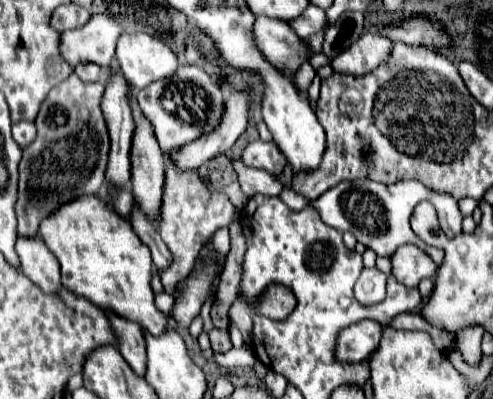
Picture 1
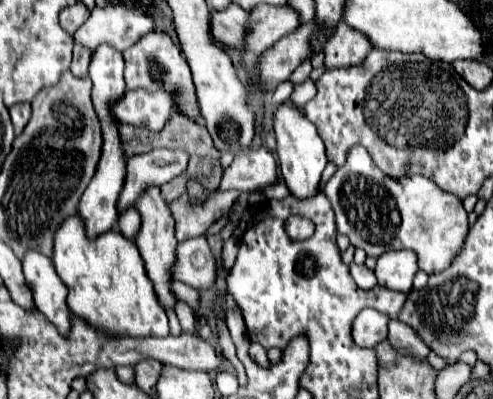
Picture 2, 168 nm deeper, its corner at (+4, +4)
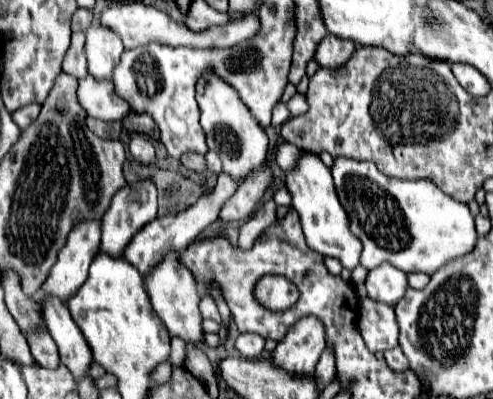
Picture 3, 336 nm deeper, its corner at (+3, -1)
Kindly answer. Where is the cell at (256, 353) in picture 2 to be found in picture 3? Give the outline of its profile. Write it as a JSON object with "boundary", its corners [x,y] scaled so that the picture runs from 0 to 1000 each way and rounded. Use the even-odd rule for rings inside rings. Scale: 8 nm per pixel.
{"boundary":[[[489,835],[477,855],[481,880],[501,900],[529,895],[533,890],[533,865],[538,865],[538,850],[529,840],[517,840],[517,835]]]}

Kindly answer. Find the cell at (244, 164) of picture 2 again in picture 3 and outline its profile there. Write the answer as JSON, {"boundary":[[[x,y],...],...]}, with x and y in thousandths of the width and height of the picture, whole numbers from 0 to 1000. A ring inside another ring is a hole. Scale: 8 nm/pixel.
{"boundary":[[[448,434],[444,449],[440,449],[436,474],[432,474],[424,489],[408,489],[387,519],[379,519],[379,524],[367,529],[367,534],[318,544],[318,549],[310,549],[306,559],[298,559],[298,564],[274,589],[274,599],[266,599],[266,609],[254,619],[249,644],[258,644],[258,654],[262,654],[286,689],[294,689],[294,684],[298,684],[314,659],[323,659],[323,649],[331,649],[331,639],[339,639],[343,629],[371,629],[383,609],[391,609],[391,604],[404,594],[404,584],[408,584],[420,564],[428,564],[428,559],[440,549],[444,524],[452,519],[452,509],[481,479],[481,469],[485,469],[493,454],[497,454],[497,444],[493,444],[493,449],[477,449],[477,444],[460,439],[460,434]]]}

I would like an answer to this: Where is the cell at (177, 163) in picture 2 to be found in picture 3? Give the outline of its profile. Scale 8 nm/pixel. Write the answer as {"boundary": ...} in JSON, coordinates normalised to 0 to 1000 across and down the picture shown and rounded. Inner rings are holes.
{"boundary":[[[290,449],[278,459],[258,459],[258,469],[245,469],[229,489],[225,519],[209,539],[205,629],[217,629],[221,639],[237,639],[237,644],[249,639],[249,624],[258,619],[266,594],[282,579],[282,569],[290,569],[294,559],[302,559],[314,544],[318,544],[318,474],[314,474],[314,464],[302,449]]]}

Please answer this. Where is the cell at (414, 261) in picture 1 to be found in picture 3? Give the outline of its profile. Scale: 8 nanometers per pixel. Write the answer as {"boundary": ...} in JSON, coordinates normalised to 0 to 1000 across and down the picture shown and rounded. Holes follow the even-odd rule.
{"boundary":[[[773,659],[744,689],[744,729],[753,749],[777,754],[785,764],[801,764],[826,729],[826,684],[793,669],[793,659]]]}

